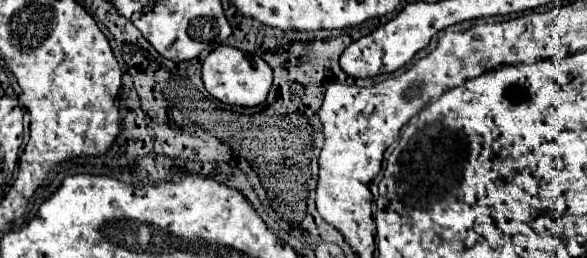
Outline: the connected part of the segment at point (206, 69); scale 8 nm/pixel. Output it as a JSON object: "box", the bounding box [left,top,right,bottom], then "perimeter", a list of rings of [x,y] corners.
{"box":[203,46,273,106],"perimeter":[[[233,46],[215,48],[203,62],[203,84],[211,96],[233,106],[255,106],[265,100],[265,80],[273,80],[273,70],[259,56],[245,54]]]}

